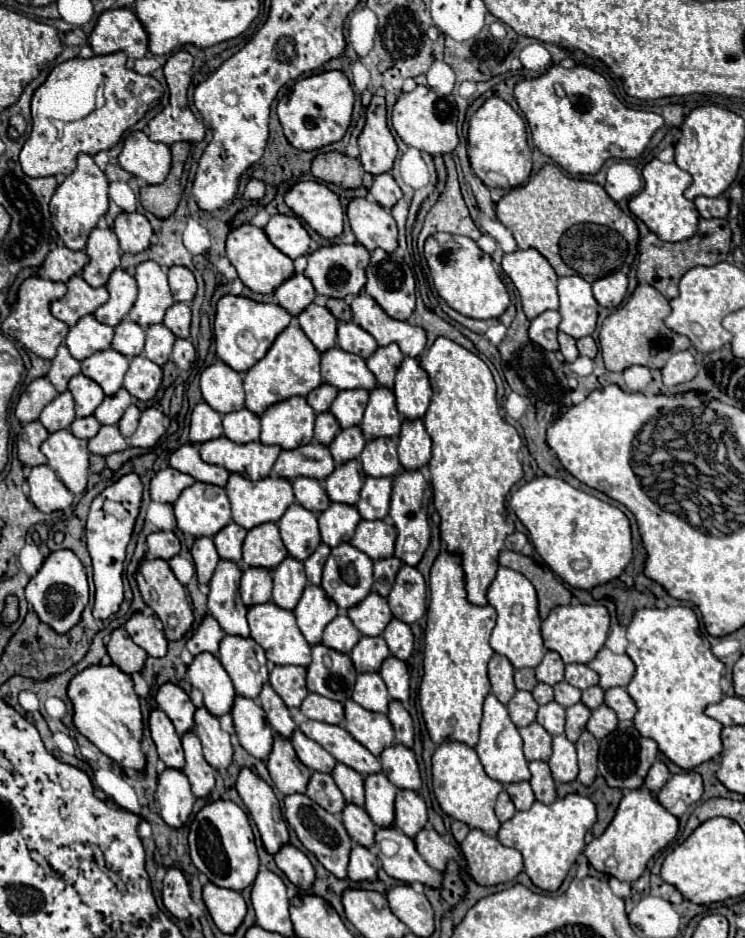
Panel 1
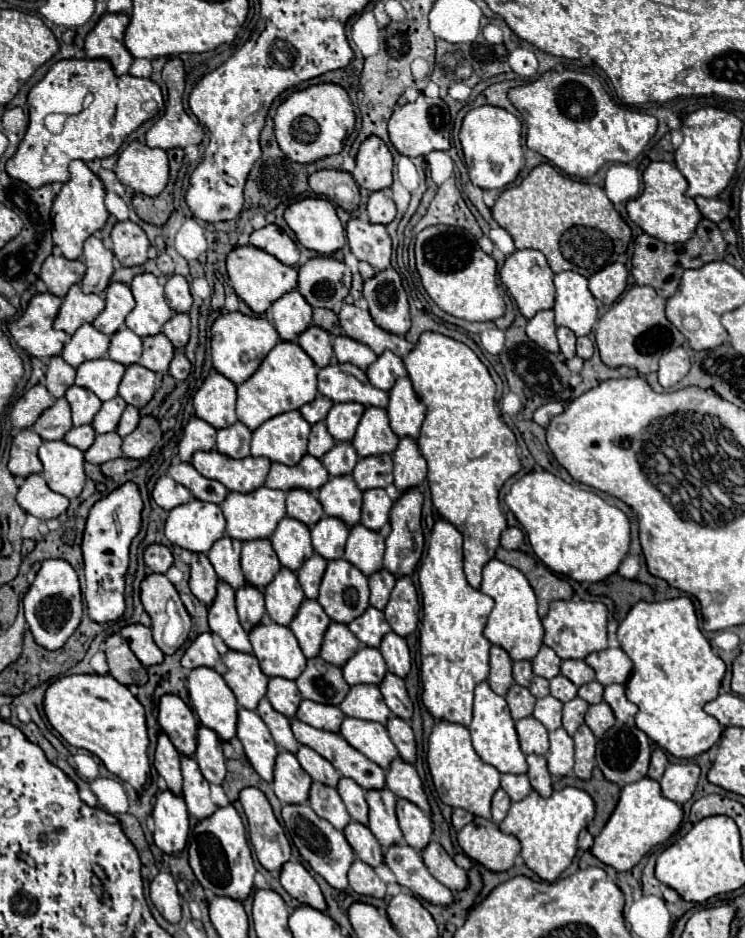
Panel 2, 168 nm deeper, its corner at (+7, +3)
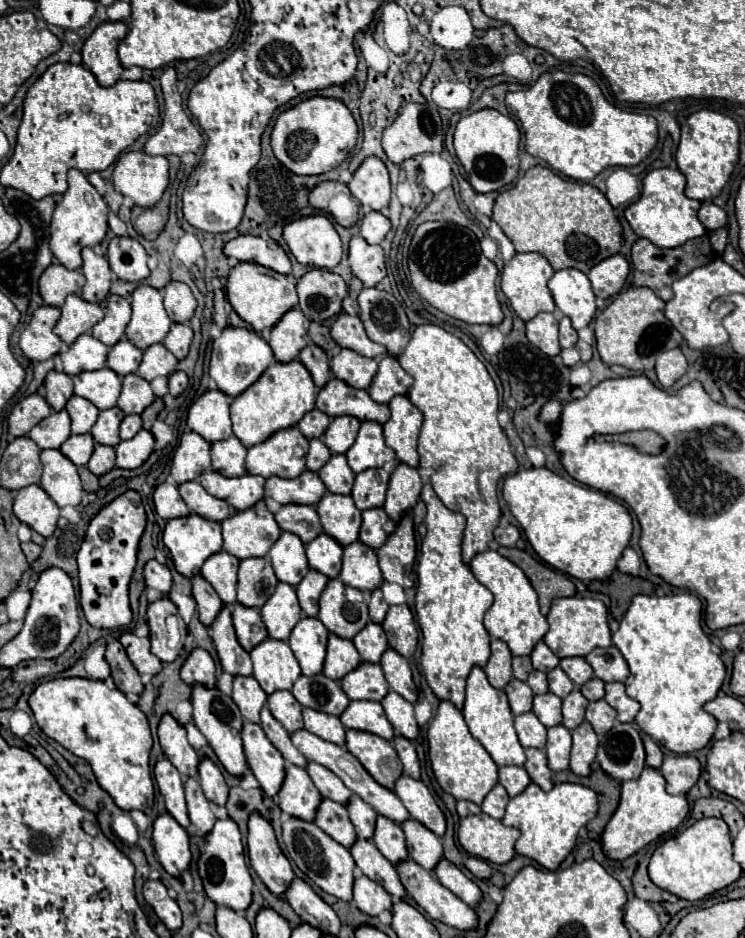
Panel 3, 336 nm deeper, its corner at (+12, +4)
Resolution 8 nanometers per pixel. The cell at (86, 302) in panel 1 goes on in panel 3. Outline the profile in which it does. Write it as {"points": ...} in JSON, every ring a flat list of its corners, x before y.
{"points":[[68,295,60,311,62,311,62,317,56,323,54,333,66,345,72,345,80,335,88,333,96,323,104,319,104,311,98,303,88,303,78,295]]}

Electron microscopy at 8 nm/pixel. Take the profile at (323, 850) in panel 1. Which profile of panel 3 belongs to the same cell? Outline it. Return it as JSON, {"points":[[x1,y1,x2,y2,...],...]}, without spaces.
{"points":[[288,819,282,823,284,831,284,843,288,849,290,859,298,865,298,869,312,879,322,891,342,899,342,901,352,901,352,885,354,885,354,869,356,863,346,847,336,843,330,835,326,835,316,823,304,823,302,819]]}

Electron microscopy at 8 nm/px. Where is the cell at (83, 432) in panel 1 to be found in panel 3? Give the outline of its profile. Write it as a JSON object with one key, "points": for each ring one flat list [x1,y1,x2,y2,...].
{"points":[[72,435,64,447,60,447,60,451,76,465,86,465,92,457,92,451,94,451,94,439,92,435]]}

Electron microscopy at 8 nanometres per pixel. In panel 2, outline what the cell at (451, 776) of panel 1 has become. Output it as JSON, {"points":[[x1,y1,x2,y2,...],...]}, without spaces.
{"points":[[437,722,429,736,427,764,441,802,449,804,451,808,463,808,473,816,485,820,491,818,491,798,499,790,501,774,475,754,469,730,465,726,451,722]]}

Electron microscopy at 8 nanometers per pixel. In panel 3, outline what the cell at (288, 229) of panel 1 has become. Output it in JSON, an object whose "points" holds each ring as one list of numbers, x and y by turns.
{"points":[[240,235,224,245,224,255,230,259,236,259,238,263,248,261,256,265,264,265,276,273,290,275,290,259,284,253,284,249,272,241,272,239,262,239,262,237,252,237,252,235]]}

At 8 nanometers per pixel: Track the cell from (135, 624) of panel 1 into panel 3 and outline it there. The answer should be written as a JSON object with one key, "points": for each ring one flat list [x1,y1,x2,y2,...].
{"points":[[124,633,120,637,120,643,122,647,126,649,132,665,136,667,136,671,142,675,142,673,150,673,150,675,156,675,160,673,162,669,162,663,160,659,156,659,152,653,150,653,150,641,148,637,140,639,136,637,134,633]]}

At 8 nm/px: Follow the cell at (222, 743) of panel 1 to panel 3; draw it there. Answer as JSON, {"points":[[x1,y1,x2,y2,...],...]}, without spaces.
{"points":[[204,759,198,767,198,781,208,801,216,805,224,805,228,799,228,785,222,777,222,771,218,765,214,765,210,759]]}

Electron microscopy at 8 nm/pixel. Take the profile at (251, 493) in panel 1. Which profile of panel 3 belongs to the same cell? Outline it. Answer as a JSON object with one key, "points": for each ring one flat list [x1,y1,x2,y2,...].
{"points":[[264,501,248,511,236,511,220,525,224,551,238,557,240,561,248,557,266,557,282,533]]}

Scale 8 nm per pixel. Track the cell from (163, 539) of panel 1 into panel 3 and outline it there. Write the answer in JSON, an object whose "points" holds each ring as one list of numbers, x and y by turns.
{"points":[[156,559,148,561,144,567,144,577,146,577,146,585,158,589,164,597,168,597,170,587,172,587,172,573,168,567,160,565]]}

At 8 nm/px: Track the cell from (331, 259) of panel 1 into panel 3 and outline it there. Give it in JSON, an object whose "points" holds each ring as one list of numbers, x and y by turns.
{"points":[[312,269,298,281,298,299,302,313,312,321,326,321,340,313,348,289,340,275,324,269]]}

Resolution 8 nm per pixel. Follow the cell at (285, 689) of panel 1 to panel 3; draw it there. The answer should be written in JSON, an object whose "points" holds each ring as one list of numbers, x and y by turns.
{"points":[[276,691,276,695,270,695,268,709,282,723,282,727,288,733,304,729,302,707,300,707,300,703,296,703,296,699,292,699,290,691]]}

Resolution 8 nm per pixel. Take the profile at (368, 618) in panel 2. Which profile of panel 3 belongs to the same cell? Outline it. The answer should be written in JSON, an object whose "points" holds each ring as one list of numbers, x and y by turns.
{"points":[[372,621,352,641,354,641,354,645,356,645,364,663,380,663,382,653,388,649,388,641,384,639,382,625,372,623]]}

